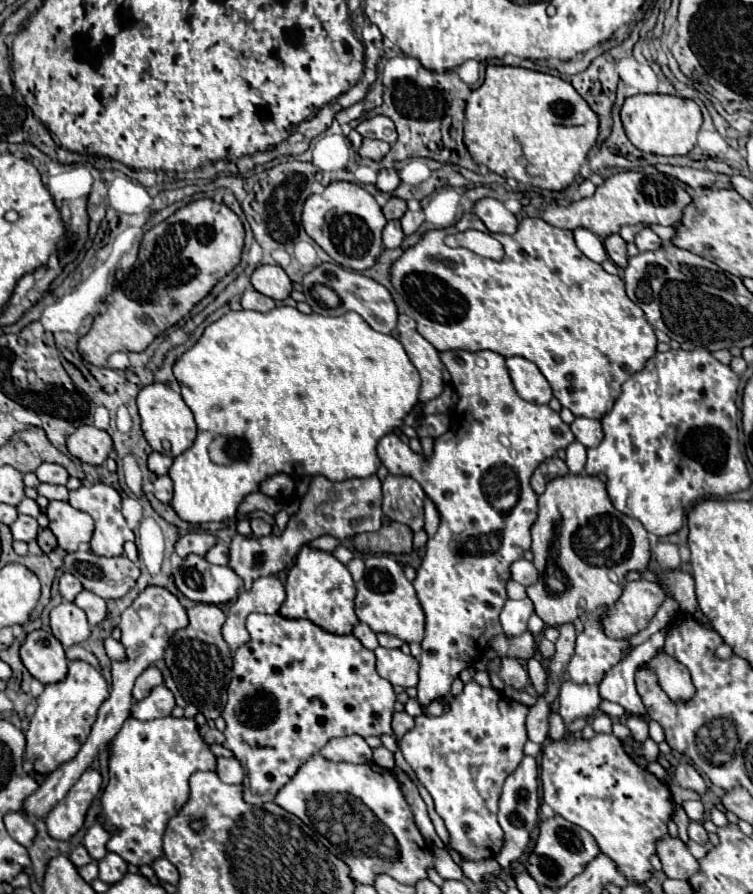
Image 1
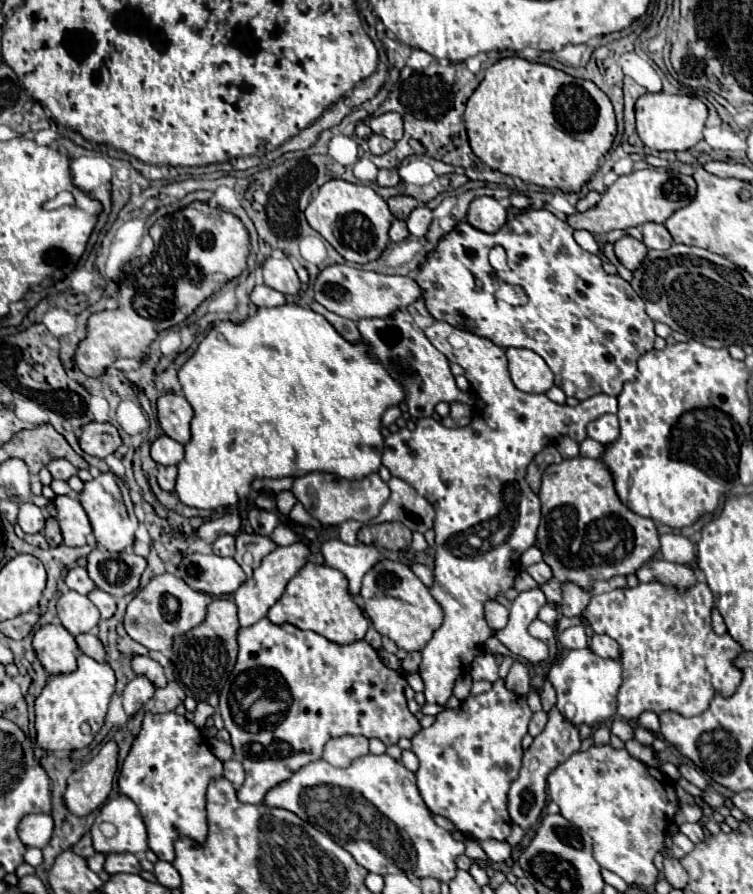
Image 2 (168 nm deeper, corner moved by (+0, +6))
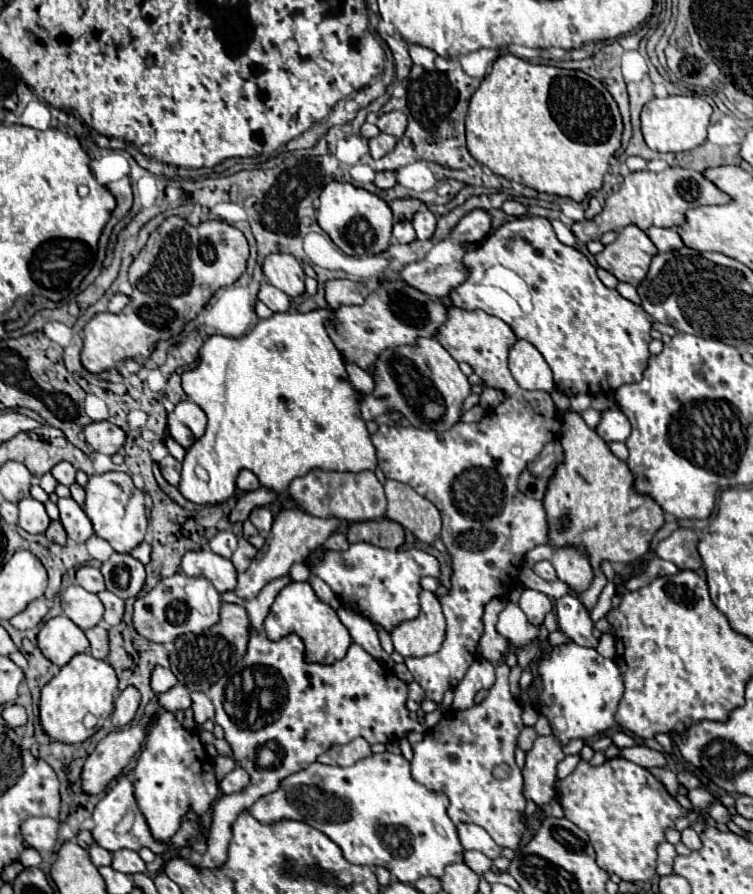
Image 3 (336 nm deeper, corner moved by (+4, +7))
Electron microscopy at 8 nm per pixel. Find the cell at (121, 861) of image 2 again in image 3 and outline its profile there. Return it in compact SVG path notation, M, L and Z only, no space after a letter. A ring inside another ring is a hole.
M130 849L116 851L114 859L112 859L112 867L116 871L126 873L126 875L134 875L134 873L144 873L146 871L146 863L140 859L140 855L136 851L130 851Z

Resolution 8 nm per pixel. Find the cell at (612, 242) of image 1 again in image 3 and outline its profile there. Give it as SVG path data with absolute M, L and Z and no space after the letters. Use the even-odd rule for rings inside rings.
M628 225L618 233L614 243L606 245L596 255L596 263L600 269L612 273L618 281L638 287L646 279L650 261L656 253L658 249L650 237L636 225Z

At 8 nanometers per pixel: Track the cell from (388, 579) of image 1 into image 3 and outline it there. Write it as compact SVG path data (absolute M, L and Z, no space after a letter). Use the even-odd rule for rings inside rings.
M422 591L420 593L420 615L408 623L402 623L392 631L394 649L402 657L422 657L436 653L442 647L446 621L442 615L440 601L434 593Z

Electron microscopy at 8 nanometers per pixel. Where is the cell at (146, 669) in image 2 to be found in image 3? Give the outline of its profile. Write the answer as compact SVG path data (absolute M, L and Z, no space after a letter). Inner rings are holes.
M156 667L156 669L152 671L152 689L154 689L156 695L166 693L166 691L172 689L176 683L178 683L178 679L176 679L176 675L174 675L170 669Z

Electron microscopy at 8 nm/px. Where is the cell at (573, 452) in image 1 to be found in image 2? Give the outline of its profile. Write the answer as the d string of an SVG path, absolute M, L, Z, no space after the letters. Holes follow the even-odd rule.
M586 438L584 442L580 442L580 456L598 458L598 456L602 456L602 452L604 452L604 446L592 438Z

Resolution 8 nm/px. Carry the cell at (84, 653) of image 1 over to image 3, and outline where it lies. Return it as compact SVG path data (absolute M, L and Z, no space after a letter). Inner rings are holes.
M100 625L92 627L86 631L88 639L90 639L90 653L92 657L96 659L106 659L108 657L108 651L110 651L110 645L108 645L108 631Z

